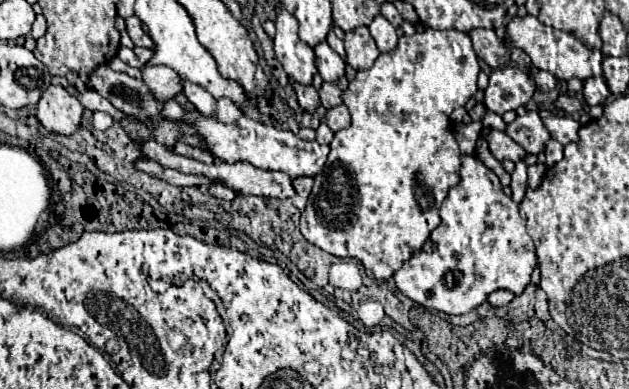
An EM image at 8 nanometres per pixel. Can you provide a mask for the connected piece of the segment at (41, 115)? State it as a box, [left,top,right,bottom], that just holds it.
[36,86,84,136]

